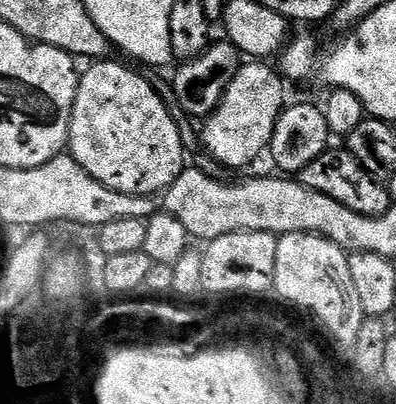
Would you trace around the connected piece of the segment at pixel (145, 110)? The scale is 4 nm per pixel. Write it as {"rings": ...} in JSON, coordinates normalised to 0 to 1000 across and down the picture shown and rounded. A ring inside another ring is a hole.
{"rings":[[[237,151],[220,176],[205,178],[192,220],[192,250],[182,260],[177,292],[177,351],[172,379],[253,458],[293,478],[326,483],[394,483],[432,463],[465,421],[460,403],[460,342],[444,300],[434,300],[427,262],[394,230],[386,203],[336,176],[336,163],[316,166],[308,156]]]}

